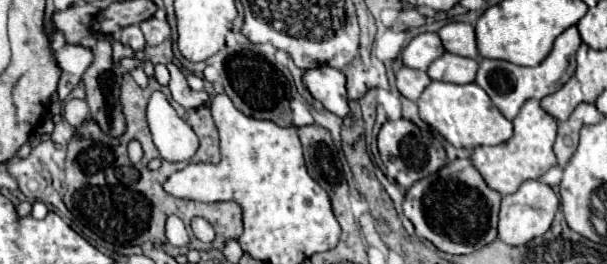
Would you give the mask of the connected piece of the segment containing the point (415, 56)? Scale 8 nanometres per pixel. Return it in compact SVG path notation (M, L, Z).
M419 34L415 36L407 48L401 52L403 64L407 68L415 68L415 70L427 70L429 64L433 60L437 60L443 54L443 44L439 40L437 34Z

